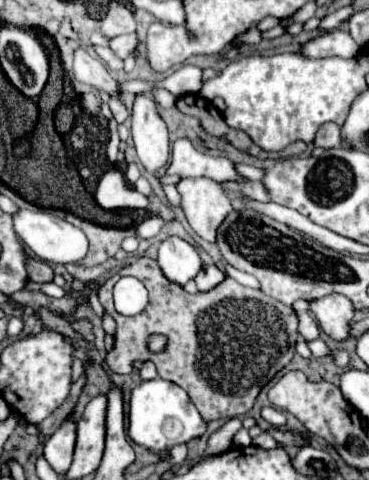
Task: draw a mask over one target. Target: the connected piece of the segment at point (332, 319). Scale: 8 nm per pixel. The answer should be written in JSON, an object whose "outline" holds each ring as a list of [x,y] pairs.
{"outline":[[[341,295],[321,297],[311,301],[309,309],[315,313],[321,329],[331,339],[341,341],[347,337],[347,327],[353,317],[353,305],[349,305],[347,297],[341,297]]]}

